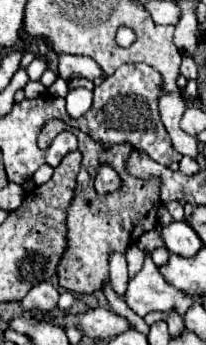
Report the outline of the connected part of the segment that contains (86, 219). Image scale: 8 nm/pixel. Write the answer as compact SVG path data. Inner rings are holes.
M61 119L49 121L41 129L39 147L51 145L55 135L59 135L65 129L77 137L83 161L77 175L77 185L73 189L71 205L67 207L67 249L63 251L61 261L57 265L57 279L59 279L59 285L71 293L93 293L103 289L103 283L109 277L109 263L107 263L109 253L111 251L125 253L131 247L131 243L135 243L143 233L155 227L157 207L161 205L159 201L161 179L157 177L139 179L129 175L127 157L133 151L133 145L119 143L119 145L113 145L107 153L103 153L103 149L99 149L99 143L91 141L87 133L69 127ZM99 161L107 161L123 177L123 185L115 193L107 193L107 195L95 193L93 179L95 179L95 169L99 167Z

